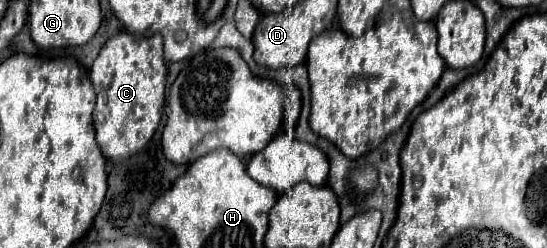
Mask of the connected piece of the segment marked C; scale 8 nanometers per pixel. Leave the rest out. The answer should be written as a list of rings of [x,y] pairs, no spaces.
[[[128,31],[110,37],[90,67],[90,81],[98,95],[94,127],[104,157],[122,161],[138,153],[152,139],[162,117],[166,97],[166,63],[162,57],[162,39],[156,35],[138,37]]]

